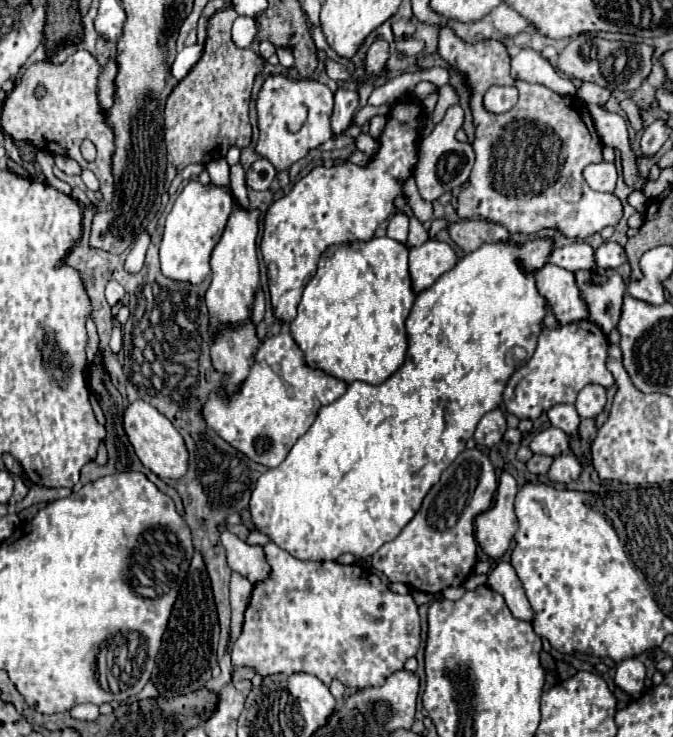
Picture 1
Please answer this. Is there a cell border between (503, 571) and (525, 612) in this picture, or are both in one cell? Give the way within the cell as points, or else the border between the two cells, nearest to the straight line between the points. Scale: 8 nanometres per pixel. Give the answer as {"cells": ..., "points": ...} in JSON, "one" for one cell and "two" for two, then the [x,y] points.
{"cells":"one","points":[[510,593]]}

